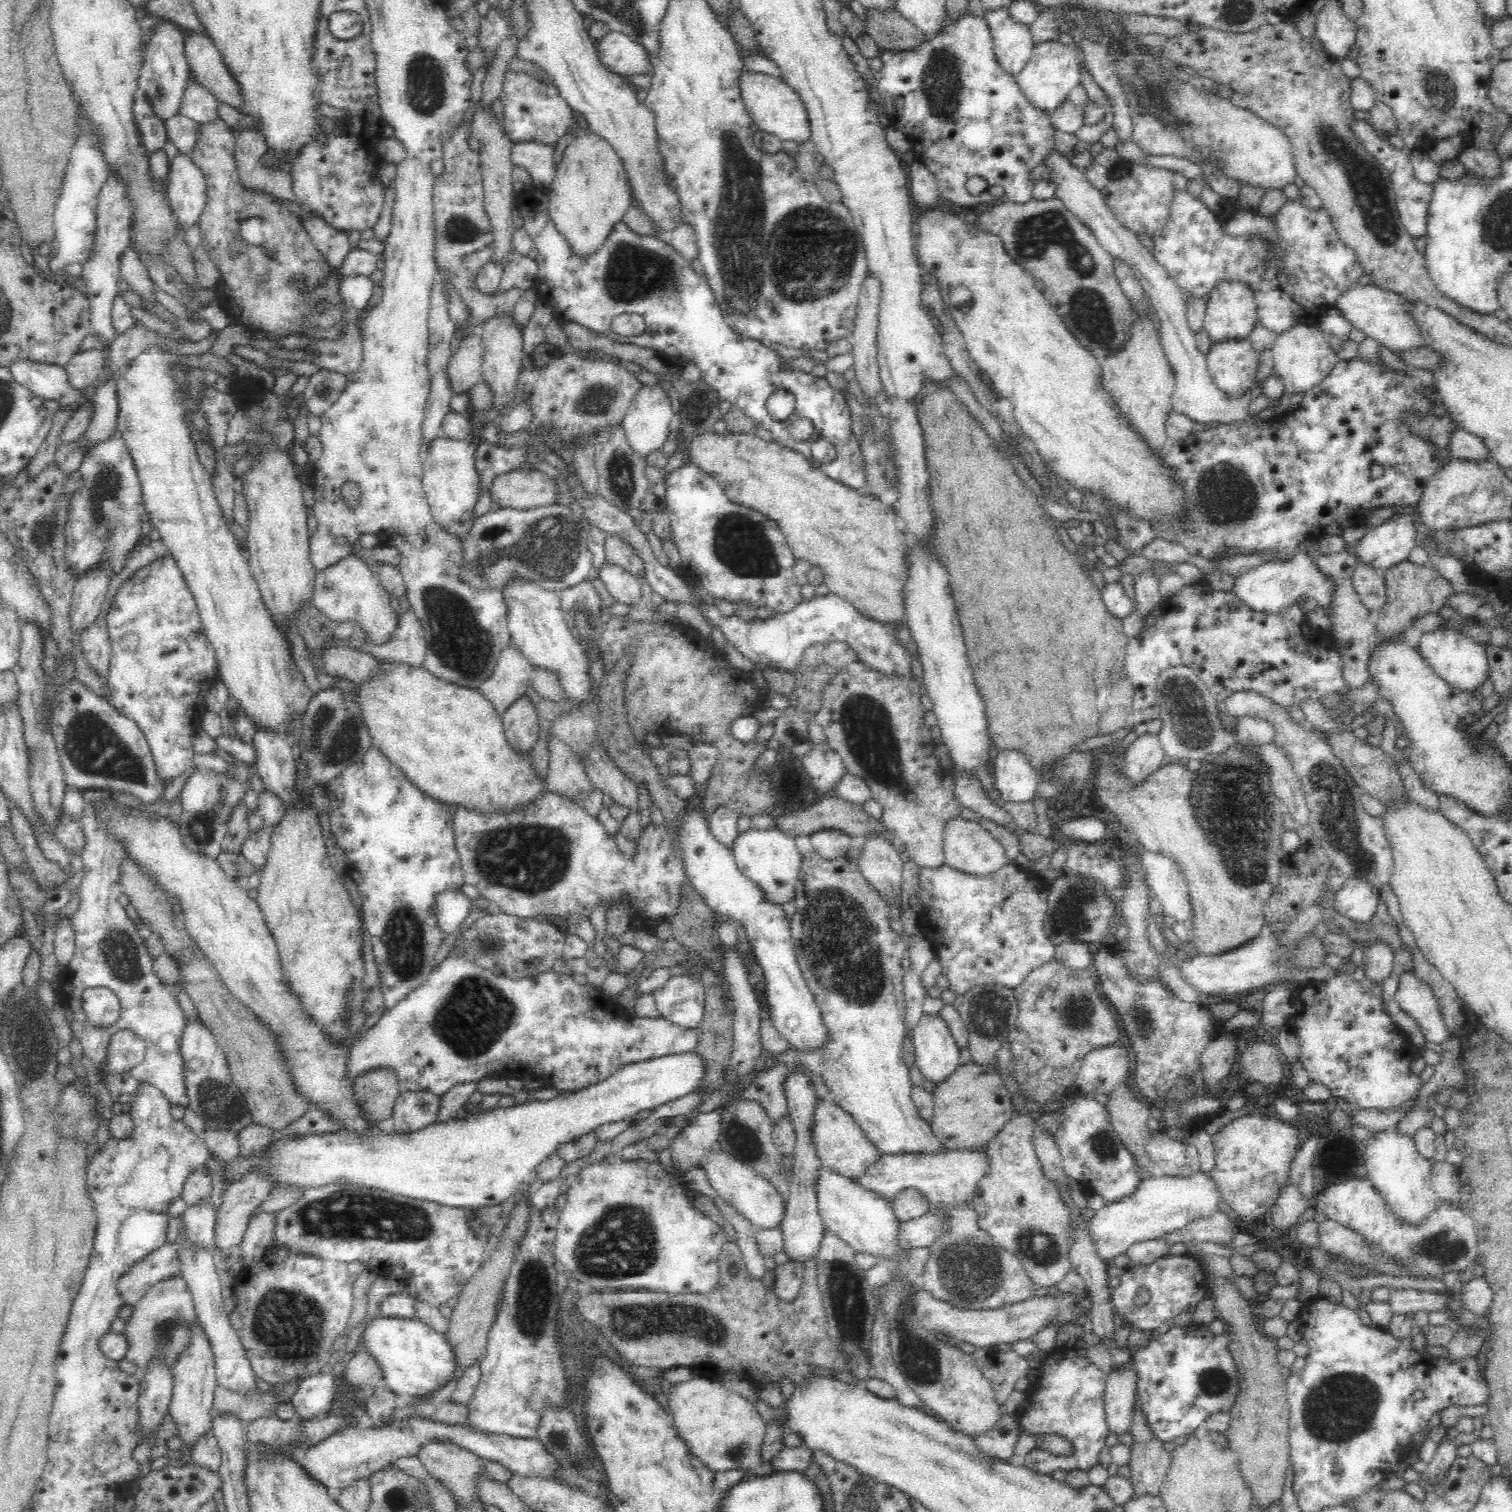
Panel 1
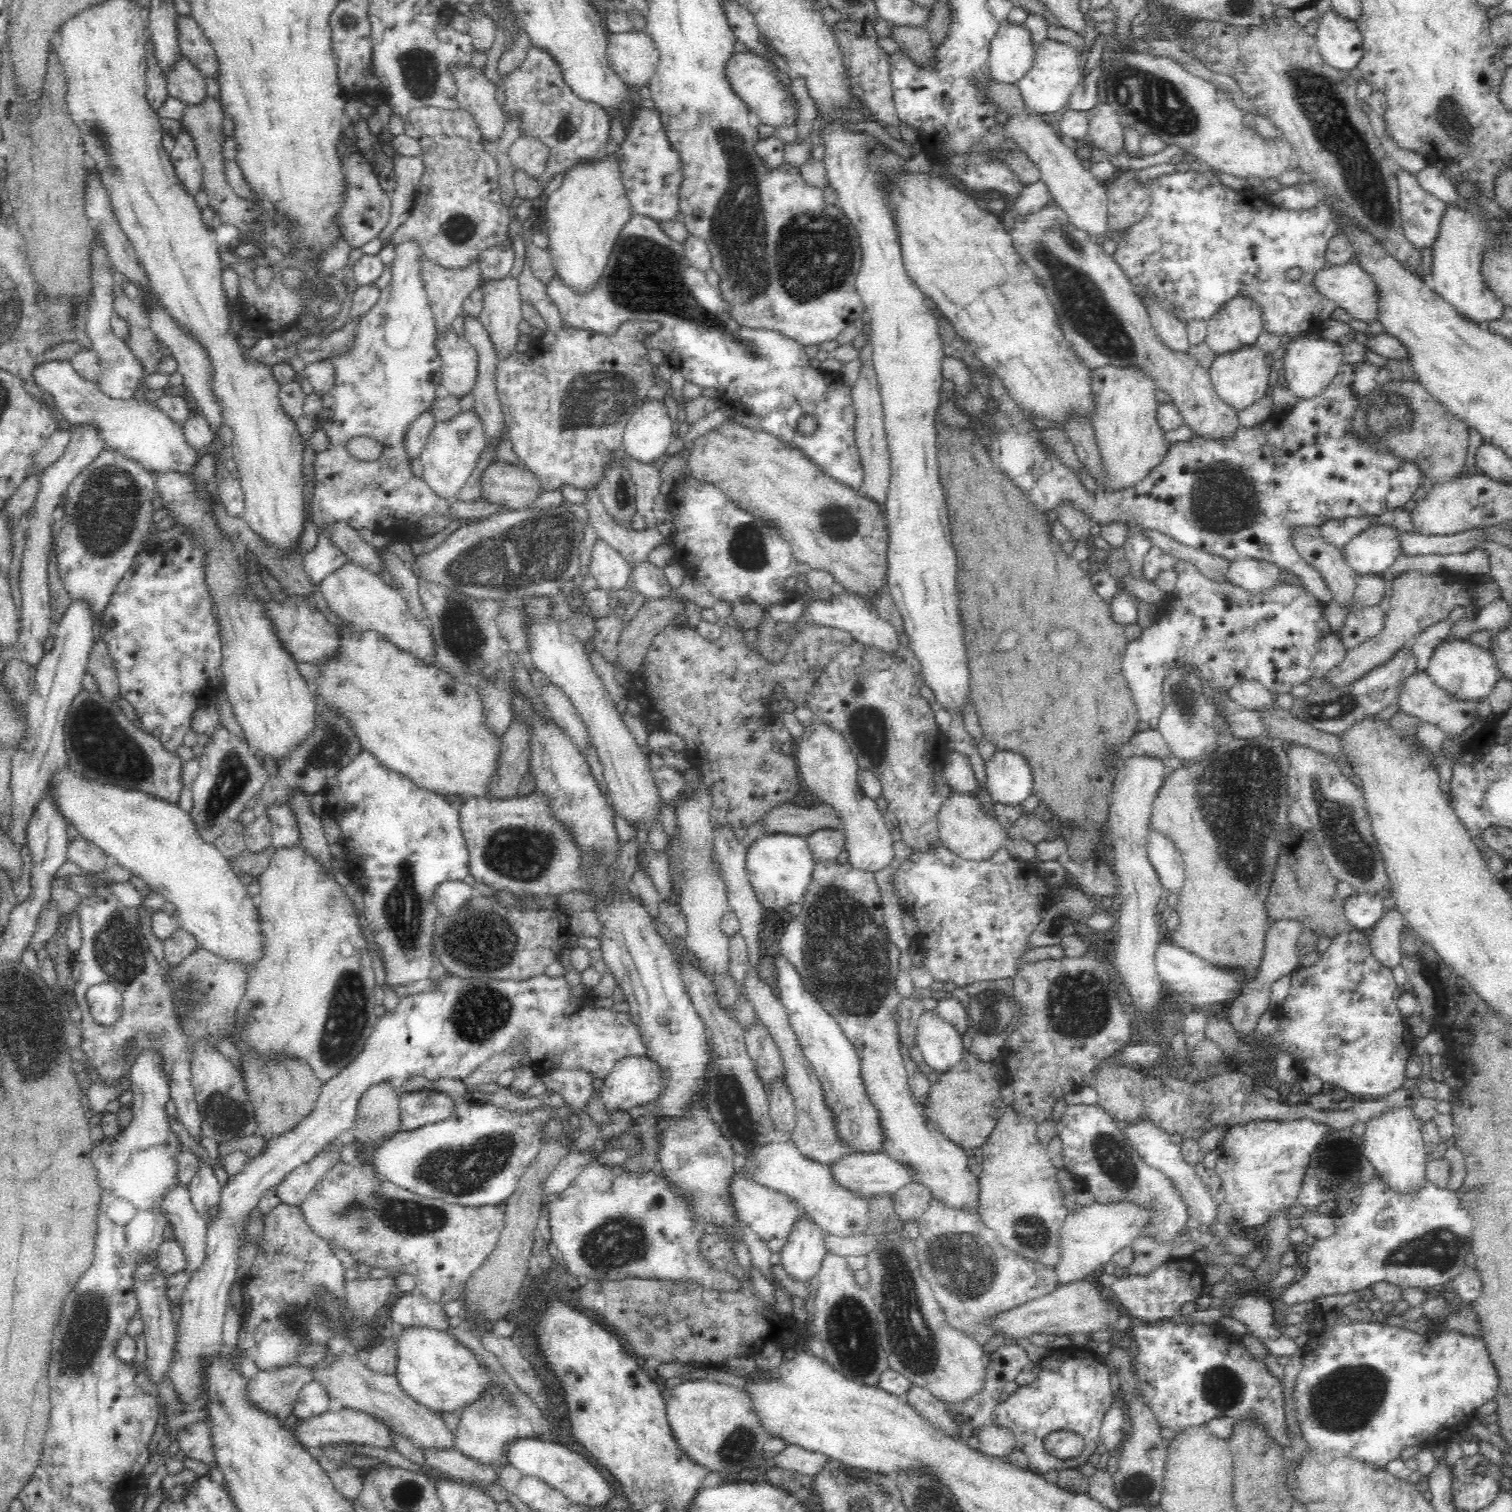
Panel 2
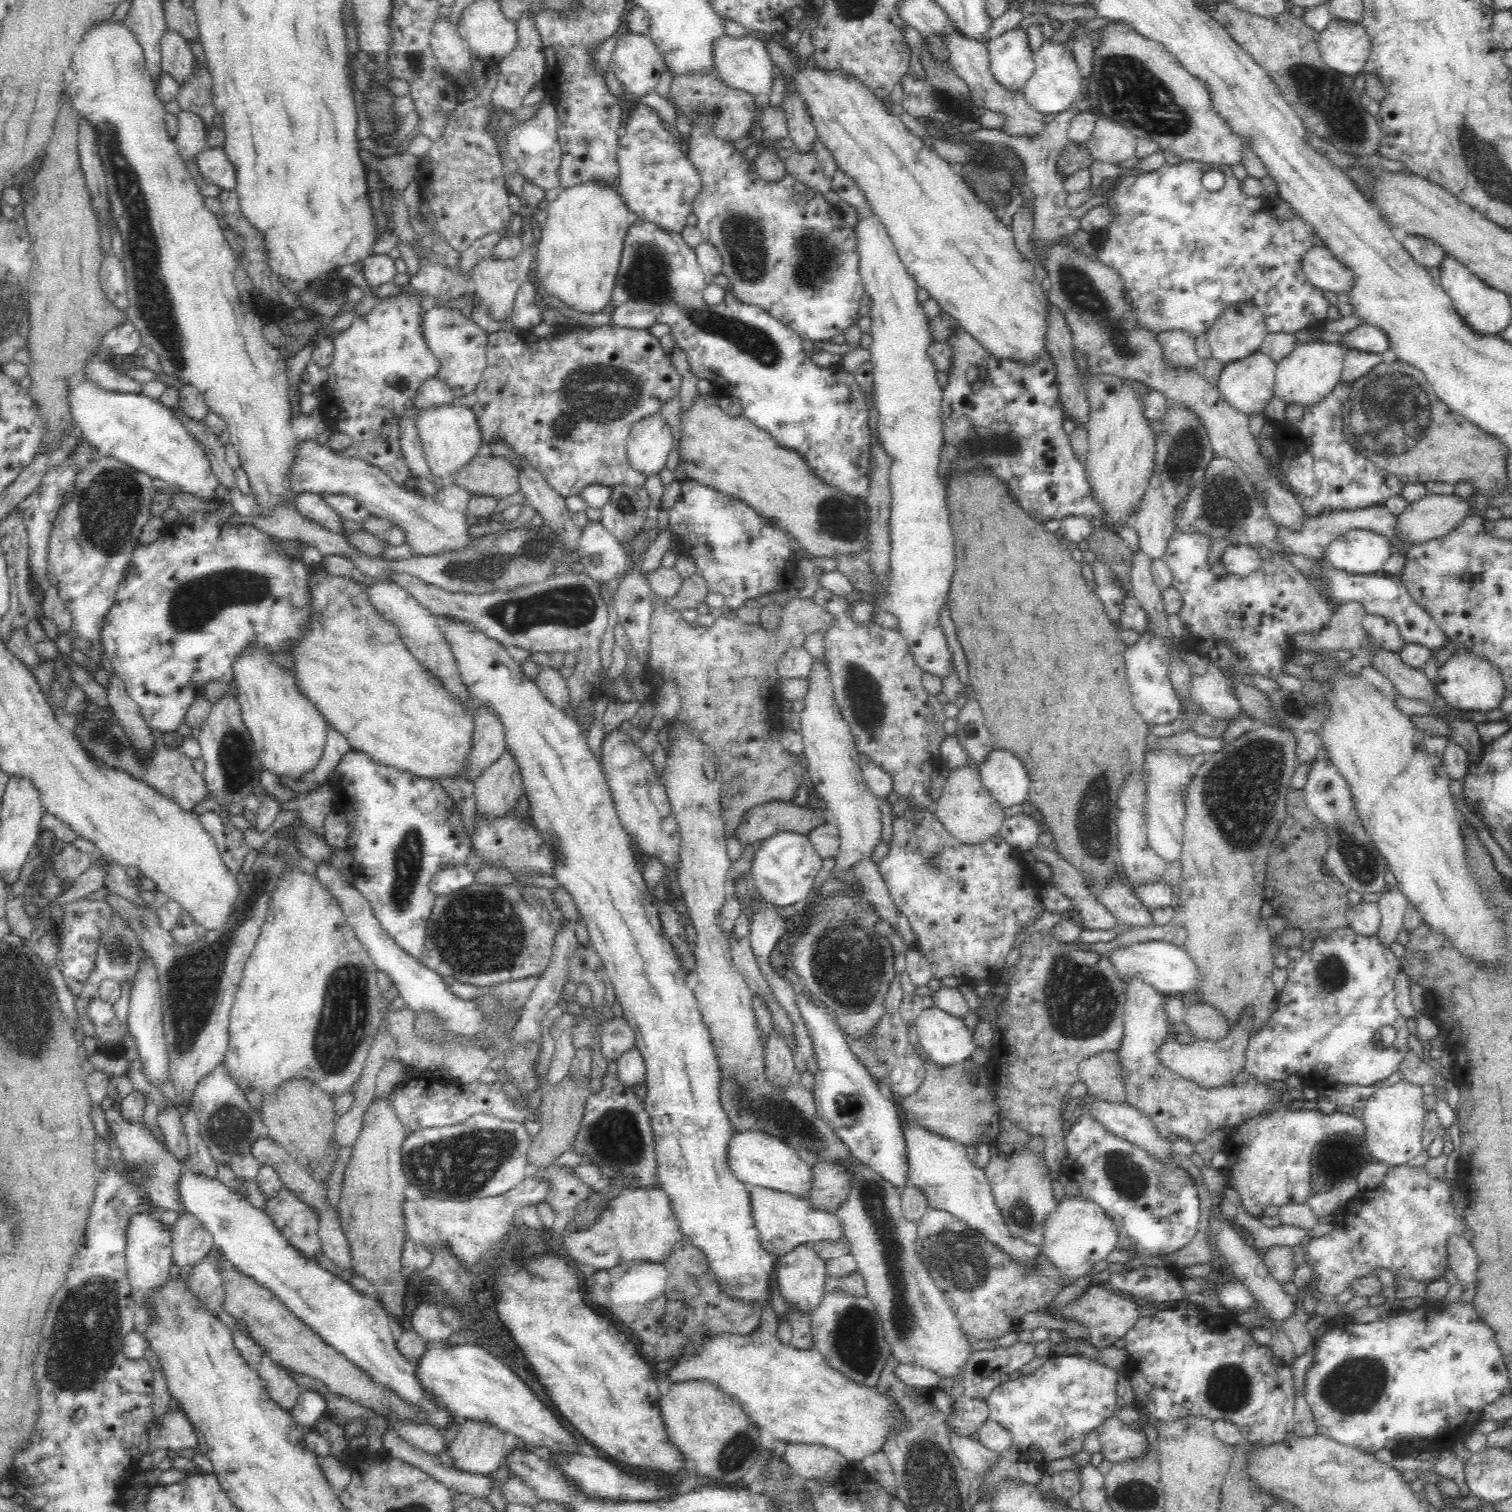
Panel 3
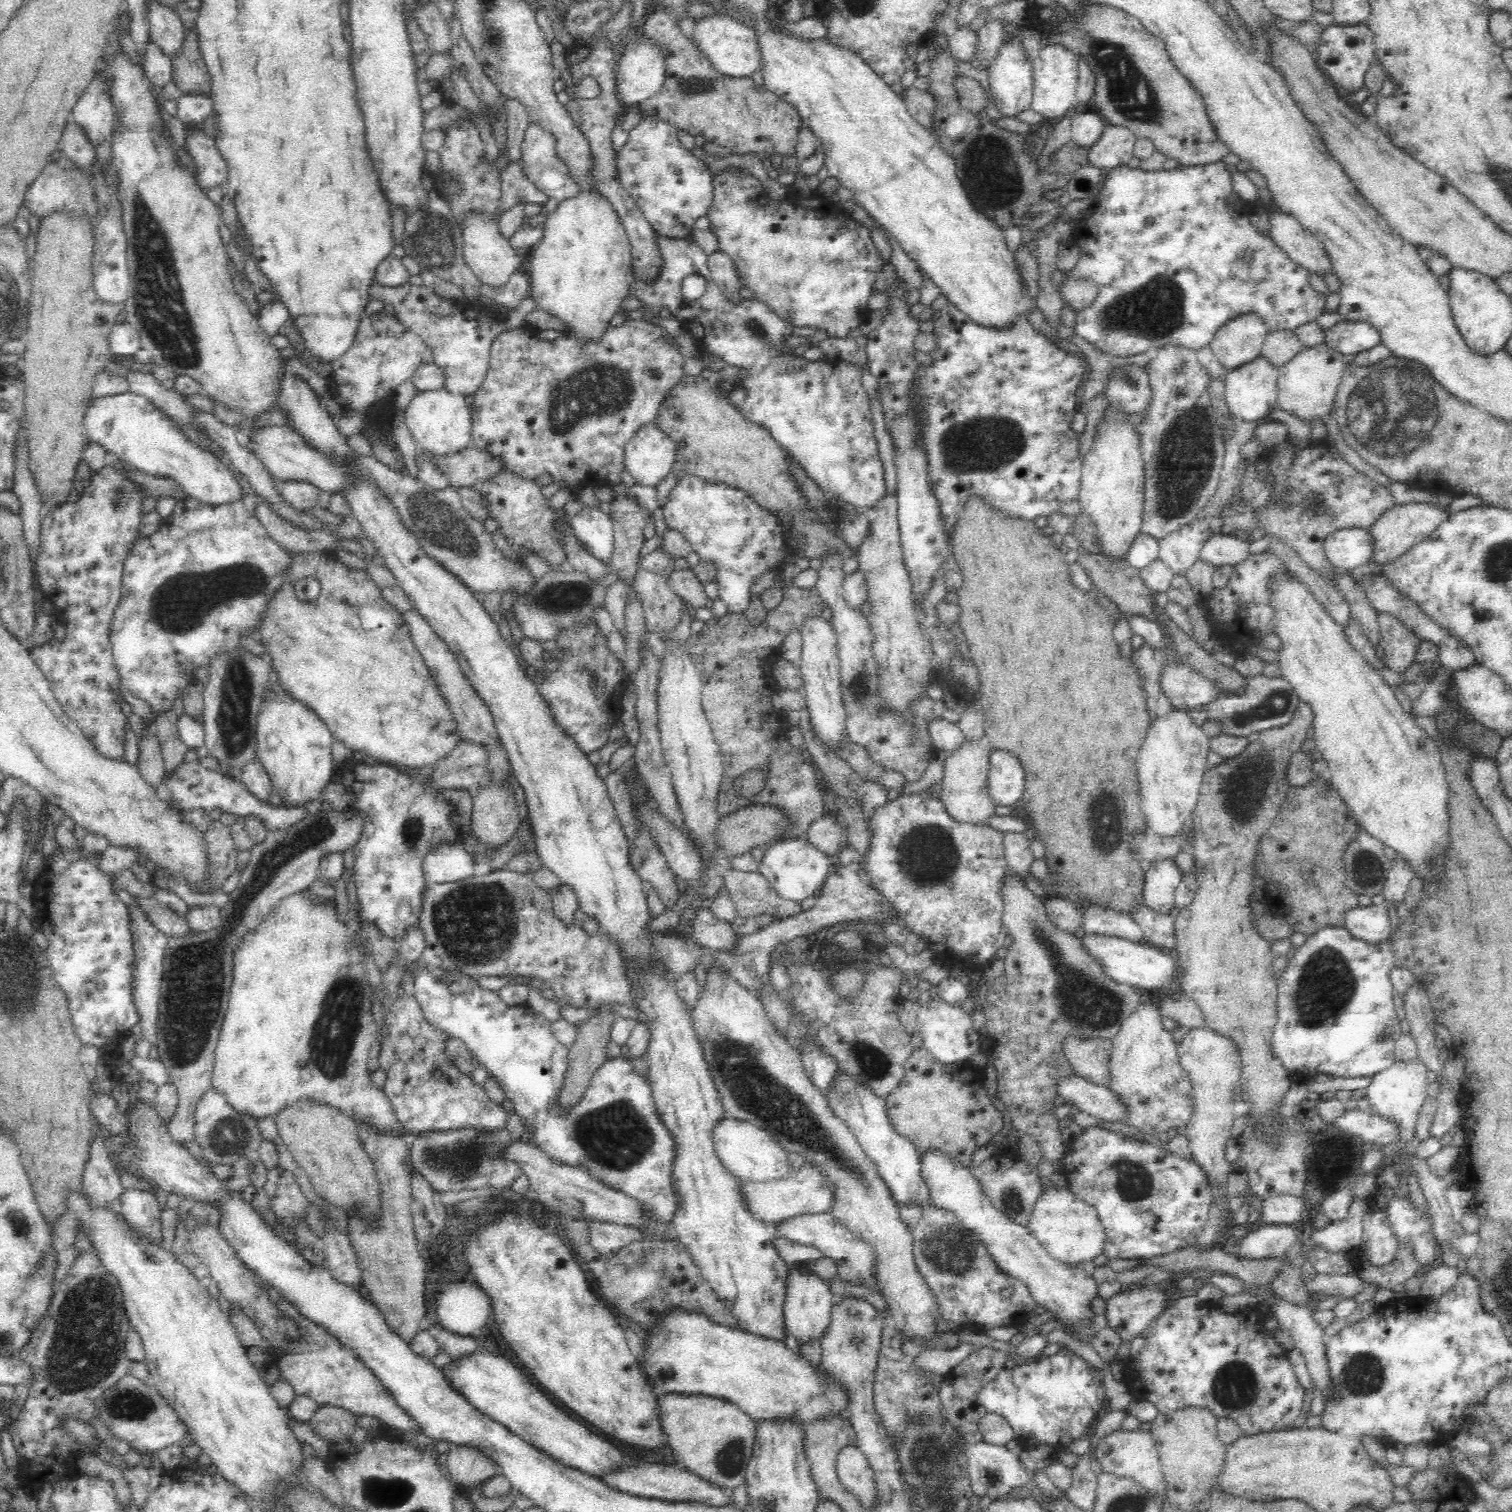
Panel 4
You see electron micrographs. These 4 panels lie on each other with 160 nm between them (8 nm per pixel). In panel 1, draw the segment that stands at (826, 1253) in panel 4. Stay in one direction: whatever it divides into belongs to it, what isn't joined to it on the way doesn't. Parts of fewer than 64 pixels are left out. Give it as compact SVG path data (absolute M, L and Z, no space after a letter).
M716 1150L706 1156L701 1168L704 1170L708 1181L712 1183L714 1190L718 1192L718 1196L726 1205L730 1205L739 1216L745 1218L753 1228L772 1230L772 1228L781 1226L787 1212L786 1196L752 1167L742 1164L727 1152Z

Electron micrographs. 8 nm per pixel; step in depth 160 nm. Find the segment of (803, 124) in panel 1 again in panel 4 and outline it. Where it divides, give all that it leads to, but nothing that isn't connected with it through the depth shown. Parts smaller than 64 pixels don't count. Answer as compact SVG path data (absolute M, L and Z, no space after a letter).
M714 12L710 16L700 16L693 22L694 45L709 58L716 70L726 75L752 75L759 70L758 42L751 26L739 17Z

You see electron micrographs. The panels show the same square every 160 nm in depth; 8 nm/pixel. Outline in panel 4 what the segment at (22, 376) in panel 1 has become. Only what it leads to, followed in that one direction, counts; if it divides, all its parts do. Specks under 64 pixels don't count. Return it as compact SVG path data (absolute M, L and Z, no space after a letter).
M130 391L106 398L93 398L90 410L84 416L84 427L92 443L104 447L107 454L118 457L134 469L143 470L162 478L172 479L183 490L186 497L198 499L200 502L220 506L244 500L246 493L242 490L238 478L230 472L219 458L211 451L201 449L180 431L171 418L160 408L154 406L147 398L132 394Z

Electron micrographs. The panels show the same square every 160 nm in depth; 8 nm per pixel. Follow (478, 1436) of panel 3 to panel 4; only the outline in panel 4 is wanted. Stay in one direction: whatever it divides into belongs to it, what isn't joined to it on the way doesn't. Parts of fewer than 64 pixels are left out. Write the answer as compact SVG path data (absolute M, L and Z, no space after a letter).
M454 1445L446 1457L450 1479L470 1493L480 1491L490 1478L501 1472L493 1460L486 1459L484 1454L470 1446Z

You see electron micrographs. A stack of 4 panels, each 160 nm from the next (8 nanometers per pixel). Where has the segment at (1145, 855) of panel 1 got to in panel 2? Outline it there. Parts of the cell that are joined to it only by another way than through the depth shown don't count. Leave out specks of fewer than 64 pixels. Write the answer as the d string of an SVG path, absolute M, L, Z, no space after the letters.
M1150 824L1147 853L1166 892L1169 890L1178 895L1177 890L1182 886L1185 870L1183 856L1176 841L1168 833L1151 828Z

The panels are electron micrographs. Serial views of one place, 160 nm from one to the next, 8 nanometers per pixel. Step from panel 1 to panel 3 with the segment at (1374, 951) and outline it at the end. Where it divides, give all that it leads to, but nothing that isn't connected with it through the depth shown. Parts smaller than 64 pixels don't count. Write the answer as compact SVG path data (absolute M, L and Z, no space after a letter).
M1398 883L1392 888L1385 888L1380 894L1377 905L1381 912L1381 926L1377 938L1389 947L1396 942L1397 935L1403 928L1403 914L1407 902L1408 897Z

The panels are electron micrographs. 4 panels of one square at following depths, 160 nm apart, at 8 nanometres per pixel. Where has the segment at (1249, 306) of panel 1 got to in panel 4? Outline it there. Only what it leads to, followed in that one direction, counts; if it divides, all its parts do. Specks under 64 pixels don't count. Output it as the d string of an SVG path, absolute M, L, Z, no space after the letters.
M1242 314L1226 322L1209 347L1222 366L1231 371L1261 356L1268 333L1266 323L1257 314Z

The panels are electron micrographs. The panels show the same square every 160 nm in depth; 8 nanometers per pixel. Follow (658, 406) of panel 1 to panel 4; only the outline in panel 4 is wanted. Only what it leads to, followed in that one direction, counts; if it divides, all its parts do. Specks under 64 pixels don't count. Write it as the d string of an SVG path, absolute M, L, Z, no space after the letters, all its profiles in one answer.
M653 423L642 426L626 443L624 468L638 485L656 487L677 465L675 442Z

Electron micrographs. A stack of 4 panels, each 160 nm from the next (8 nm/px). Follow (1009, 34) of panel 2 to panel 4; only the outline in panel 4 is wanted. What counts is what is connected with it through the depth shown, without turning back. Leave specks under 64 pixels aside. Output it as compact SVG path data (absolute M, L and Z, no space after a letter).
M1020 38L1005 42L1001 47L996 60L987 68L989 74L990 94L992 102L1004 117L1013 117L1022 114L1025 110L1031 109L1034 96L1034 79L1032 65L1026 60L1024 49Z

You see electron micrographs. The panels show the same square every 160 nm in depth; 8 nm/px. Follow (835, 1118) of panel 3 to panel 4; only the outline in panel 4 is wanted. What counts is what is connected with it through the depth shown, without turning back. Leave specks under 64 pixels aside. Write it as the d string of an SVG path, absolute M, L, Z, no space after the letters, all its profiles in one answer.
M840 1070L830 1092L824 1096L830 1101L832 1111L844 1119L846 1126L854 1133L866 1155L874 1161L880 1178L888 1185L896 1205L899 1208L914 1206L922 1210L933 1206L930 1187L922 1177L920 1154L907 1138L893 1131L890 1121L887 1120L883 1099L874 1096L869 1088L851 1080Z

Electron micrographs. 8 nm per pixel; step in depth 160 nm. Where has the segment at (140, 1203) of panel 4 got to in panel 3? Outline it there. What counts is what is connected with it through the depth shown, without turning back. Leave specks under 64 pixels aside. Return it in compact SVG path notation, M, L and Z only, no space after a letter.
M142 1210L127 1216L125 1265L128 1282L132 1287L132 1298L137 1308L145 1310L143 1294L150 1287L155 1287L168 1278L168 1270L172 1262L172 1233L160 1217Z

